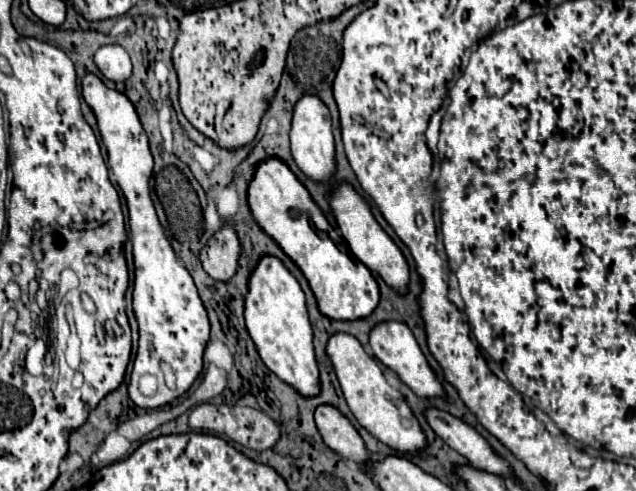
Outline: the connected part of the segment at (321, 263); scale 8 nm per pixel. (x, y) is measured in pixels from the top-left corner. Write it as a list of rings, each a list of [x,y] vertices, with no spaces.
[[[274,157],[262,161],[248,187],[248,203],[264,233],[278,243],[308,279],[322,315],[328,319],[354,321],[368,317],[376,309],[380,291],[370,269],[354,261],[348,243],[330,227],[320,207],[312,201],[310,193],[288,165]]]

